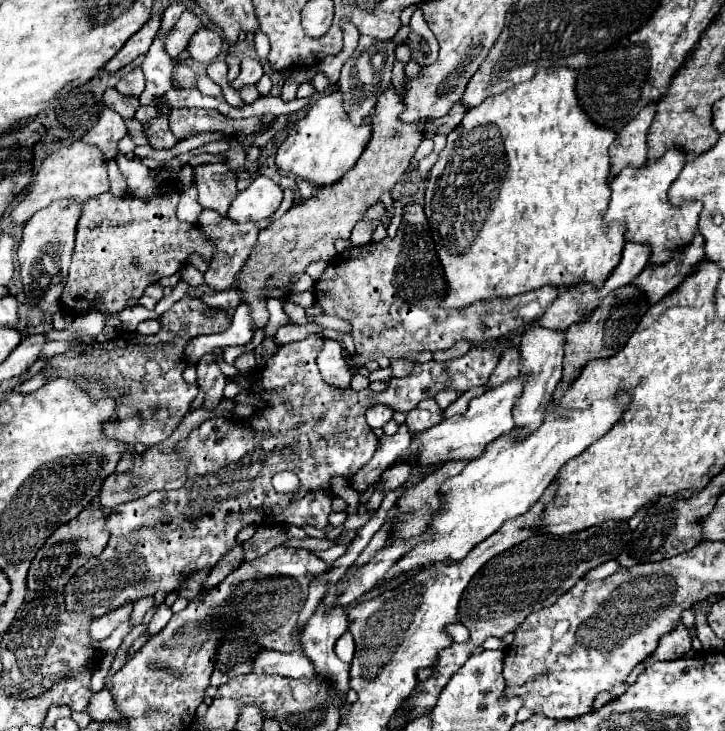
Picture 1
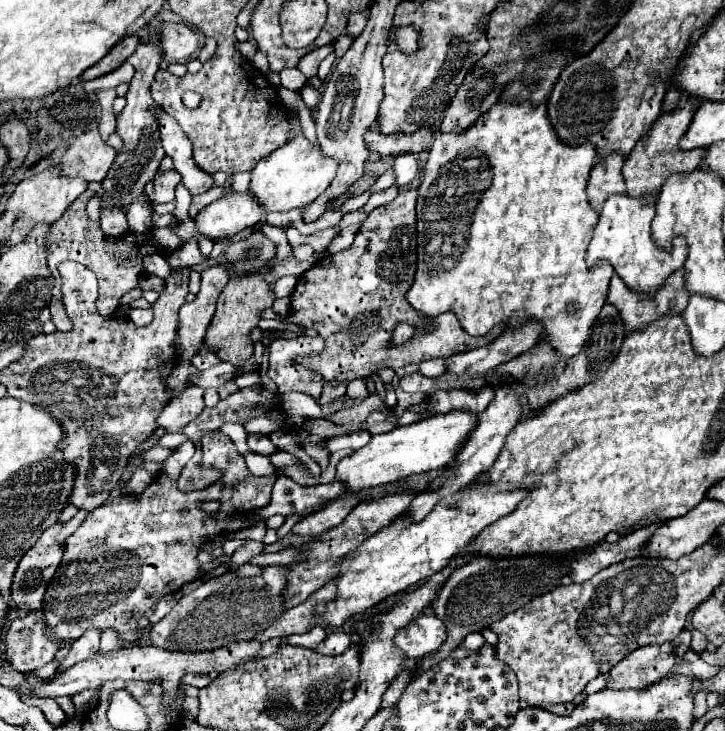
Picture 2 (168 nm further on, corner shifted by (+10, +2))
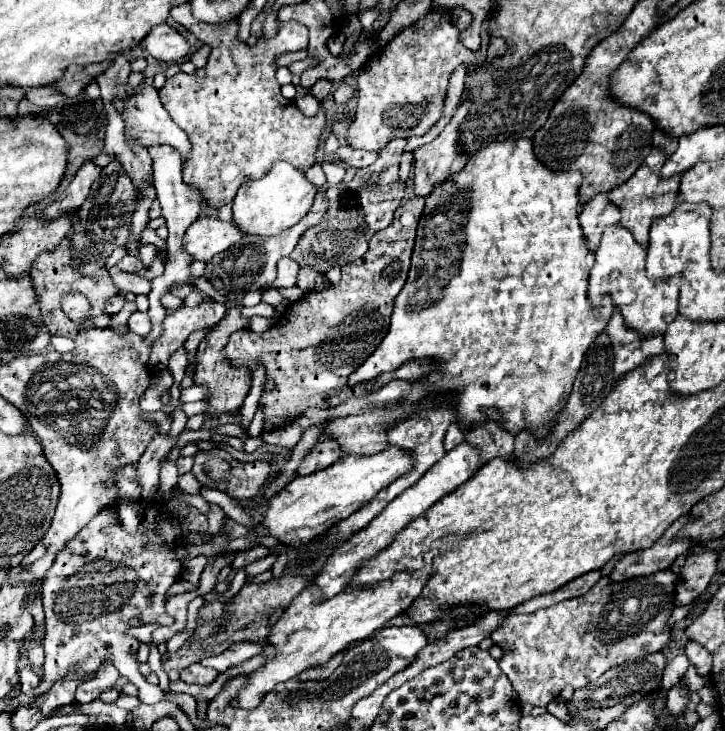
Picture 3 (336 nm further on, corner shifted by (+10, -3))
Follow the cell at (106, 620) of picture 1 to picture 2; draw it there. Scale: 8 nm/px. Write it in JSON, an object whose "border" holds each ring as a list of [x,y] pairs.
{"border":[[[97,628],[85,630],[85,634],[73,642],[69,654],[65,656],[65,660],[59,666],[59,672],[65,670],[67,666],[73,666],[73,664],[97,654],[99,652],[99,636],[101,636],[101,630],[97,630]]]}

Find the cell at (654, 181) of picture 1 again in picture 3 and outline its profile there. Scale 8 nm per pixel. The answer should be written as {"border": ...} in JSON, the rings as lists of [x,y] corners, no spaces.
{"border":[[[607,227],[605,235],[601,239],[601,247],[595,253],[595,267],[589,277],[589,289],[587,297],[591,301],[591,309],[597,313],[601,307],[601,299],[607,295],[613,301],[613,307],[617,307],[623,315],[623,321],[627,327],[635,329],[643,337],[649,335],[663,335],[667,325],[675,321],[679,315],[679,289],[683,285],[681,275],[661,279],[661,281],[649,281],[645,275],[645,249],[633,239],[633,235],[619,227]]]}

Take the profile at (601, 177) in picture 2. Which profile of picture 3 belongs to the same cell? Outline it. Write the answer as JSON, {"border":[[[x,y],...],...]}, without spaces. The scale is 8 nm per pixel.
{"border":[[[599,193],[597,197],[593,197],[593,201],[583,205],[579,213],[579,223],[583,229],[587,249],[595,253],[597,245],[601,243],[601,233],[605,231],[605,227],[619,225],[619,219],[621,213],[613,203],[609,203],[607,193]]]}

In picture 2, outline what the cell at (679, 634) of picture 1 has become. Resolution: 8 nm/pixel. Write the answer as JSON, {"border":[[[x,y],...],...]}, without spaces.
{"border":[[[649,644],[645,648],[633,650],[621,664],[609,670],[609,686],[615,690],[623,688],[643,688],[667,676],[675,666],[673,644]]]}

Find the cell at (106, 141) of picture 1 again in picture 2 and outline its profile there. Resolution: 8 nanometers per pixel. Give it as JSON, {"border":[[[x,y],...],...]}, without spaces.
{"border":[[[93,128],[85,134],[81,134],[63,154],[63,172],[67,176],[83,176],[89,182],[101,182],[117,152],[107,146],[107,142],[101,138],[99,130]]]}

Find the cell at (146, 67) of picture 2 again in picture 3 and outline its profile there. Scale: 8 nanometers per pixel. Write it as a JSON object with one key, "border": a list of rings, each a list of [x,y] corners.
{"border":[[[111,161],[103,171],[99,181],[93,183],[89,197],[81,205],[77,213],[77,227],[71,229],[73,241],[73,269],[83,273],[85,277],[93,277],[93,273],[105,267],[107,257],[117,249],[123,247],[129,239],[129,219],[137,203],[137,189],[133,187],[131,179],[125,175],[119,161]]]}

